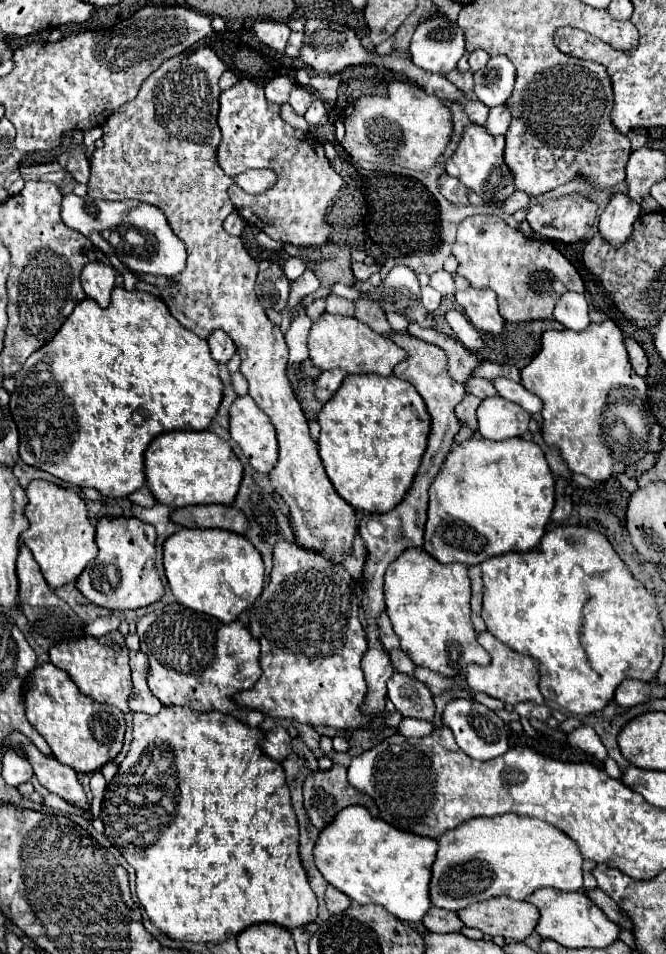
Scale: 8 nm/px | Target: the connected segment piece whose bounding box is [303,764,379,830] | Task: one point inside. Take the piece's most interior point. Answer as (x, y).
(326, 793)

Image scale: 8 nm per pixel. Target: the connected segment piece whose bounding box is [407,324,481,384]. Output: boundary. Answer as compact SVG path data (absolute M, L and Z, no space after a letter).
M411 324L407 328L407 332L411 336L417 336L417 338L421 338L425 342L431 342L431 344L443 348L447 352L447 356L449 356L449 376L455 378L461 384L469 382L471 376L473 376L473 370L481 364L477 352L467 350L461 342L453 340L447 334L441 334L437 330L427 330L427 328L421 328L417 324Z

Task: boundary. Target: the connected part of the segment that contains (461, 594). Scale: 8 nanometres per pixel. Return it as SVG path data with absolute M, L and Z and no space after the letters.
M407 548L385 572L385 606L401 650L415 666L425 666L443 676L453 676L473 662L481 666L491 662L487 650L477 642L469 598L471 584L467 568L459 564L443 566L423 548Z

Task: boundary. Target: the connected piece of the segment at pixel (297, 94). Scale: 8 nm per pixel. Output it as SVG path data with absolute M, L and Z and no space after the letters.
M295 86L295 88L291 90L289 104L293 106L293 110L295 110L299 116L305 114L305 110L309 108L311 102L313 102L313 94L311 94L309 90L305 90L305 88L301 88L301 86Z

